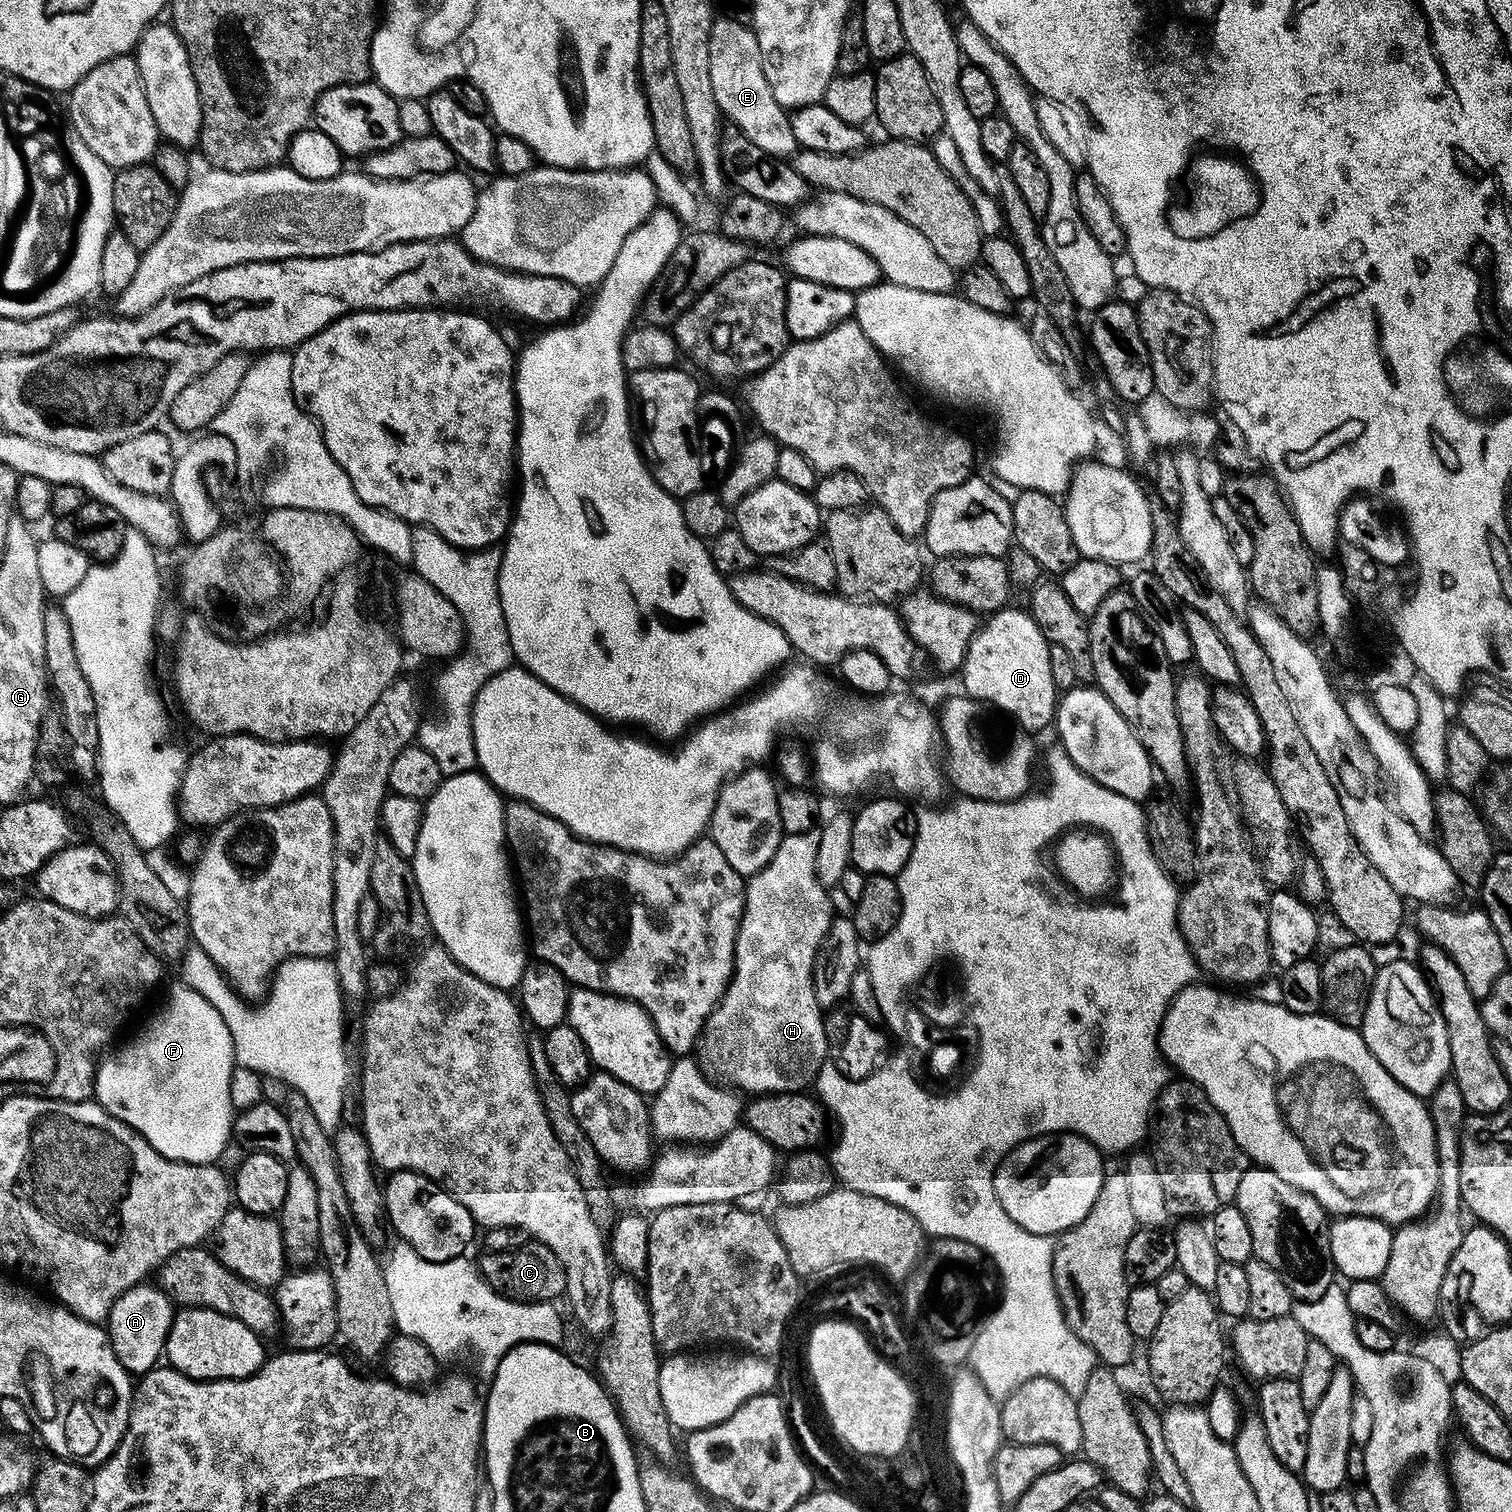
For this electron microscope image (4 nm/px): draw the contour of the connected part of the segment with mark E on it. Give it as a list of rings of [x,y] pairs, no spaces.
[[[716,18],[710,30],[710,83],[714,85],[714,98],[720,107],[721,117],[726,118],[731,127],[737,128],[754,146],[766,150],[768,156],[791,158],[796,155],[798,145],[792,129],[792,117],[774,98],[770,82],[762,70],[762,50],[758,50],[758,38],[747,24],[739,24],[727,18]]]

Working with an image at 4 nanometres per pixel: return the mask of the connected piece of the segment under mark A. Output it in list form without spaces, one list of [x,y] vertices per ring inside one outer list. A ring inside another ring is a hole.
[[[152,1282],[136,1284],[114,1302],[106,1321],[108,1341],[118,1362],[133,1377],[139,1378],[161,1363],[173,1315],[174,1301]]]

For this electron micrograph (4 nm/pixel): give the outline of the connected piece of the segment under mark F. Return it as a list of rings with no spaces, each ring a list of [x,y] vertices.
[[[177,982],[168,992],[168,1009],[158,1013],[137,1034],[133,1044],[118,1049],[113,1056],[107,1056],[105,1055],[96,1065],[95,1103],[101,1104],[114,1118],[129,1124],[139,1136],[144,1136],[146,1142],[150,1142],[150,1146],[154,1146],[154,1150],[158,1150],[158,1154],[162,1154],[166,1158],[181,1160],[187,1164],[210,1164],[219,1161],[222,1150],[229,1144],[230,1137],[233,1135],[234,1109],[230,1102],[230,1074],[234,1067],[234,1057],[230,1030],[226,1026],[226,1022],[222,1022],[222,1014],[218,1014],[218,1010],[214,1010],[214,1006],[210,1006],[210,1002],[206,1002],[206,998],[202,998],[202,994],[195,992],[189,984]]]

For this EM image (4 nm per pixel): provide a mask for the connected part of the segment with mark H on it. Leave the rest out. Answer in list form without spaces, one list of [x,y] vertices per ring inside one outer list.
[[[813,830],[785,835],[780,841],[774,858],[758,874],[747,877],[744,889],[744,913],[740,916],[740,929],[736,935],[736,965],[732,967],[732,981],[728,983],[728,989],[720,999],[716,1009],[708,1015],[708,1021],[700,1032],[700,1039],[696,1042],[694,1059],[700,1065],[701,1070],[709,1080],[725,1087],[731,1087],[739,1091],[750,1092],[749,1095],[778,1094],[782,1092],[799,1092],[807,1089],[816,1077],[820,1075],[820,1069],[825,1067],[828,1056],[828,1032],[824,1029],[824,1016],[818,998],[814,994],[814,982],[812,971],[816,968],[816,955],[830,930],[834,919],[832,912],[832,900],[828,897],[829,889],[821,884],[816,877],[816,859],[818,858],[819,831]]]

